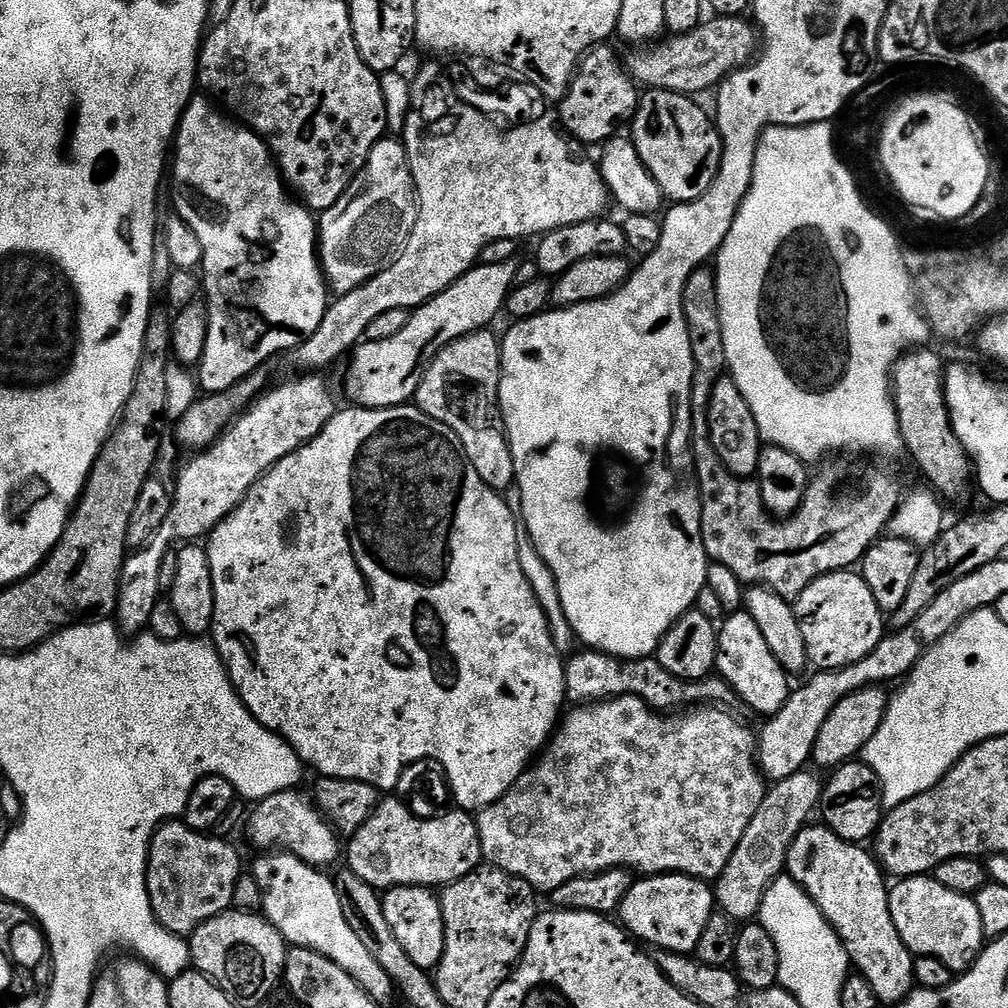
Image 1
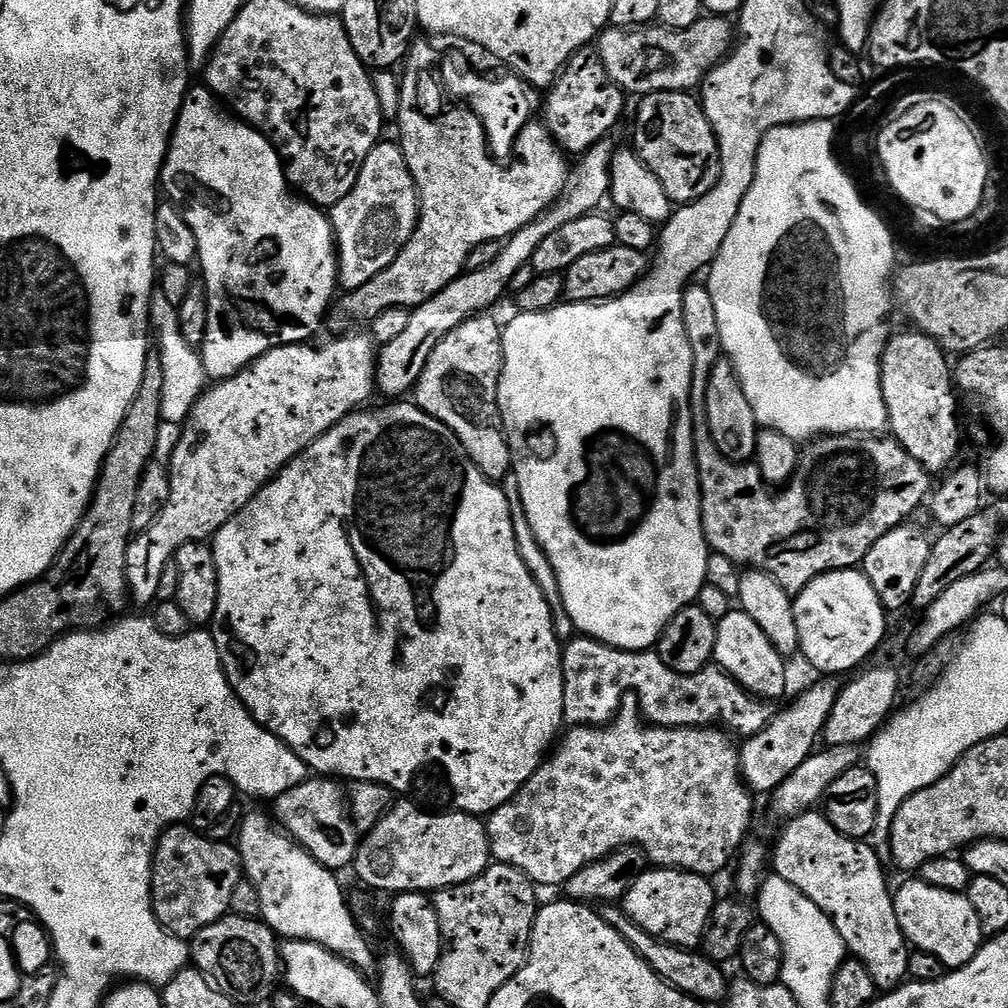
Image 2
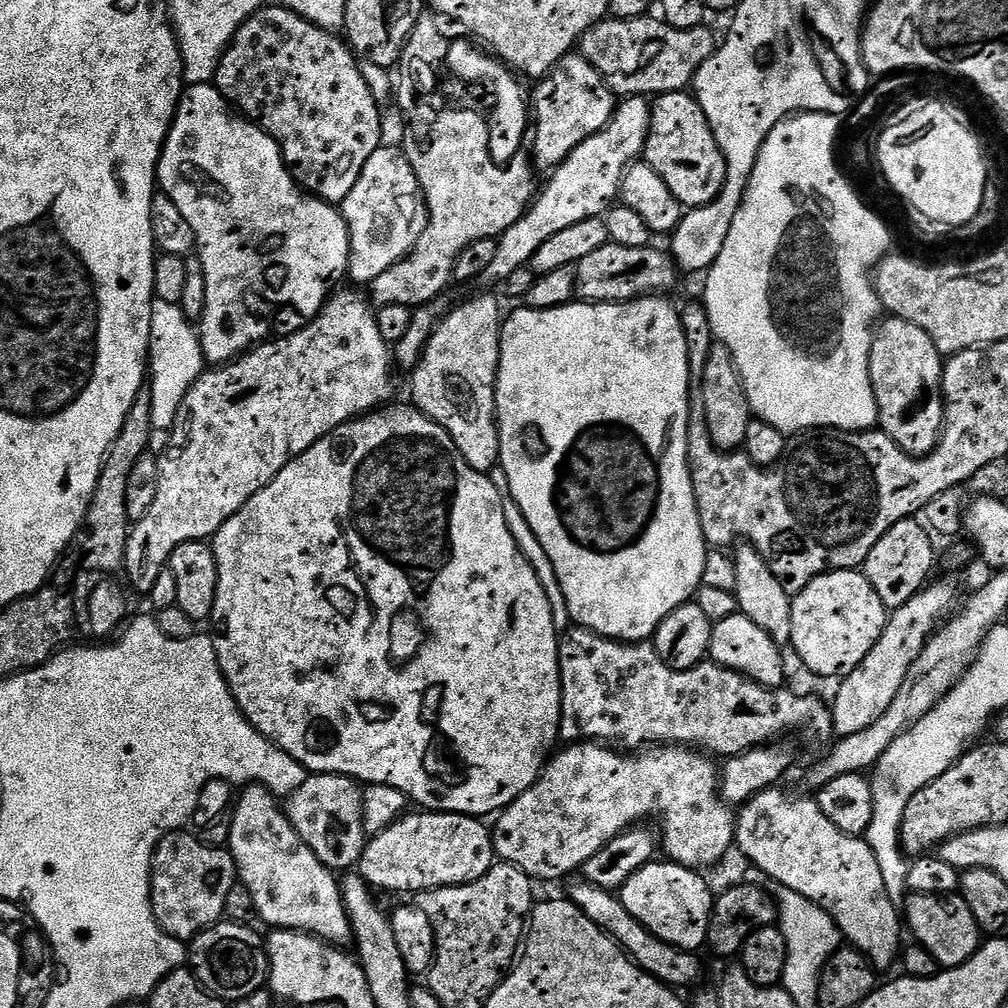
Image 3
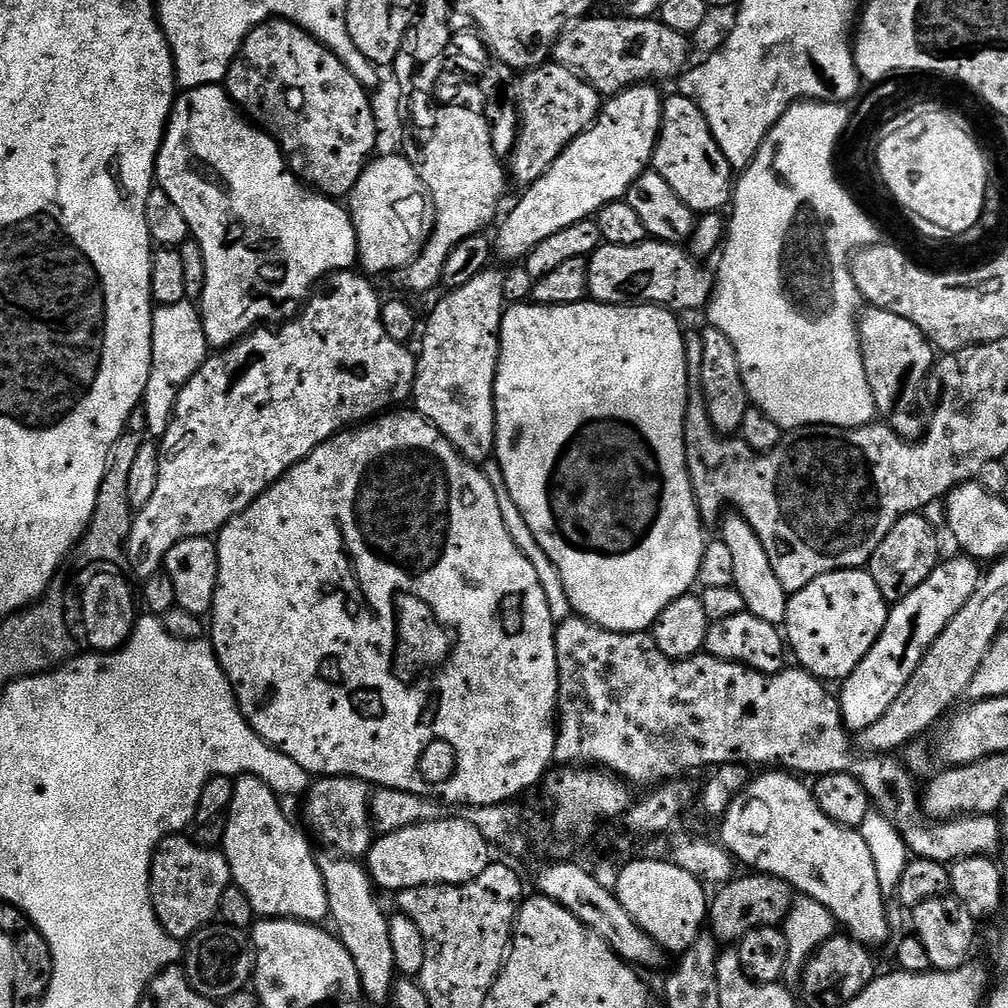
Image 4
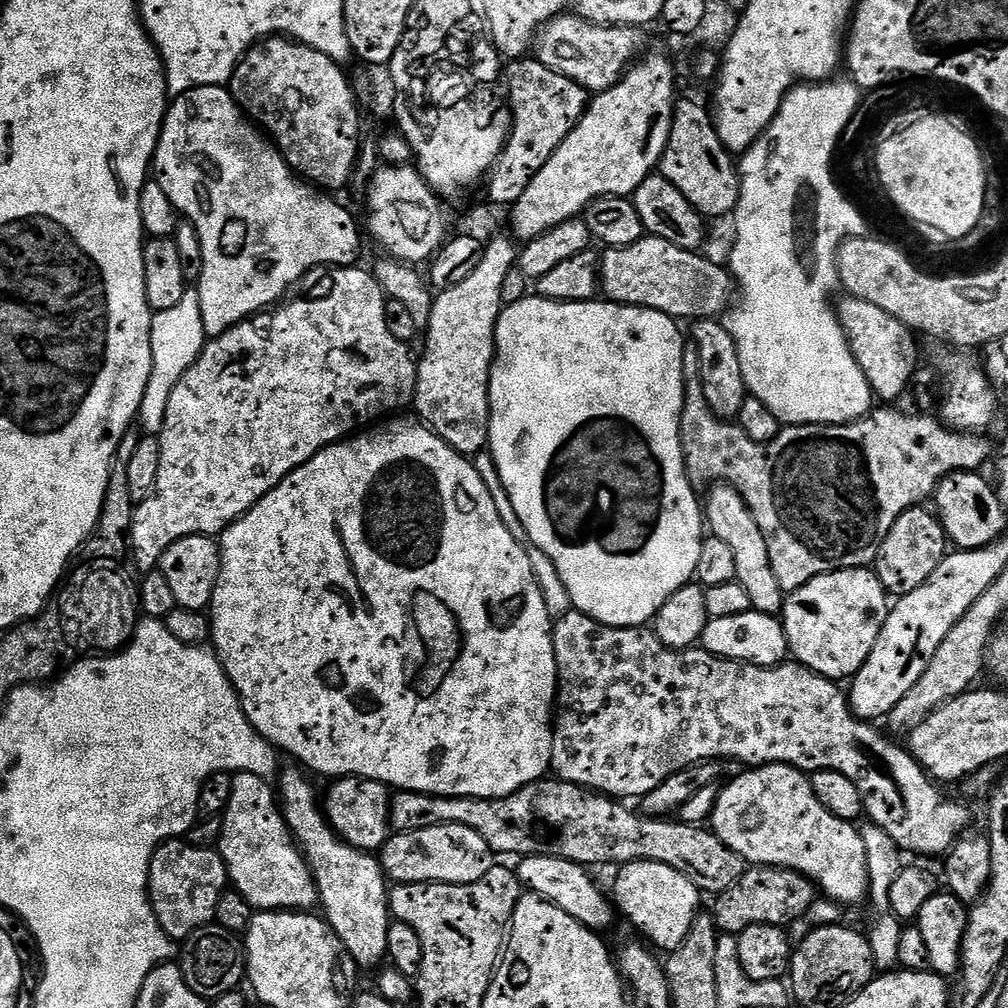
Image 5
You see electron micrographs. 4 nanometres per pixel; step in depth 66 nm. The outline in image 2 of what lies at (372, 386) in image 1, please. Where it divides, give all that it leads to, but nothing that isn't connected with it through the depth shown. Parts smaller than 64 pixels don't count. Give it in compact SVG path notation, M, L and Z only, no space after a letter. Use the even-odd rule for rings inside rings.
M611 139L599 140L589 152L579 157L580 169L575 169L570 183L558 197L555 204L534 222L514 233L501 247L498 258L490 262L490 266L482 266L482 270L465 271L457 280L450 282L438 294L434 294L426 303L411 309L412 317L406 325L406 331L394 342L383 345L376 357L376 387L388 398L400 398L403 392L411 393L420 380L422 370L438 342L472 316L478 316L492 310L492 307L503 298L504 292L510 289L510 278L514 278L514 270L532 263L534 250L554 230L566 226L566 222L574 222L574 218L595 213L596 208L609 195L610 174L608 168L612 165L614 144Z

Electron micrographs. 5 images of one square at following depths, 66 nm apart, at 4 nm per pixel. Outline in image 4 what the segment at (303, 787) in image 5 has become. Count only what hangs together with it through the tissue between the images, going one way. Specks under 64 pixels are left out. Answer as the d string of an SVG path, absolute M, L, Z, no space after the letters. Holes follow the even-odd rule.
M324 854L328 856L321 855L319 857L320 869L322 870L322 878L326 882L326 894L328 895L328 911L330 913L331 923L336 923L336 928L334 927L335 935L339 936L340 941L346 946L346 950L350 954L350 958L354 958L354 966L358 970L360 975L360 990L365 997L368 996L376 1004L385 1004L387 1005L392 999L392 986L396 983L398 979L398 973L396 970L396 963L394 962L394 949L390 947L390 930L388 929L389 917L384 916L384 908L380 905L380 900L376 895L378 895L377 889L372 883L372 877L368 875L368 869L359 859L356 858L341 858L336 854Z

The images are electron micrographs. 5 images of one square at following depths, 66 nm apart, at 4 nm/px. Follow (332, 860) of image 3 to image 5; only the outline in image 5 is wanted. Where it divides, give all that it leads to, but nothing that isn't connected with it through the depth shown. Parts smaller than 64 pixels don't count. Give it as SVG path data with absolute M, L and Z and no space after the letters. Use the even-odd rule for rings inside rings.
M342 776L322 800L324 815L328 817L330 826L350 846L363 852L379 853L390 835L388 815L392 792L387 784L371 780L365 776Z

